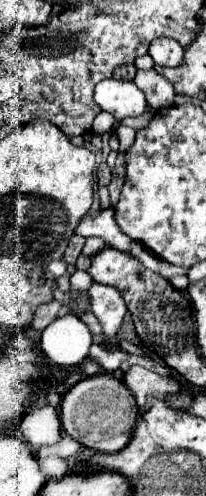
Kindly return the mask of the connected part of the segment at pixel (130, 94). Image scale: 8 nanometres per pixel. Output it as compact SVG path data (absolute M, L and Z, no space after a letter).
M113 78L97 84L95 102L119 122L127 116L139 116L147 108L143 92L133 82Z

